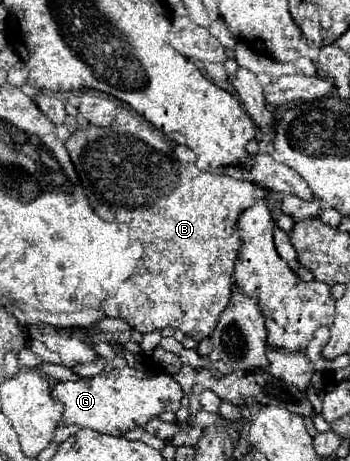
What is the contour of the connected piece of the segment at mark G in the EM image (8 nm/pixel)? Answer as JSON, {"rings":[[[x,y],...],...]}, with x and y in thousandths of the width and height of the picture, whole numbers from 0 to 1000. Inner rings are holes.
{"rings":[[[377,796],[326,800],[257,822],[177,826],[149,844],[149,861],[183,879],[183,900],[154,952],[166,957],[166,948],[211,944],[240,926],[309,944],[354,944],[383,926],[411,926],[434,905],[451,905],[474,887],[503,892],[520,857],[526,852],[491,813],[417,809]]]}

